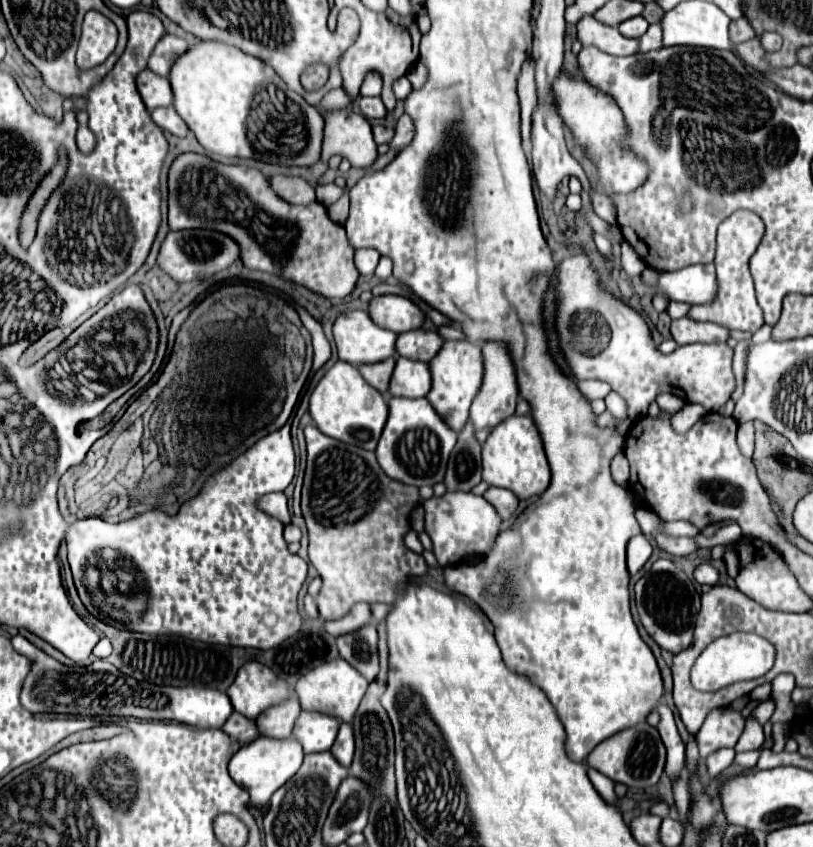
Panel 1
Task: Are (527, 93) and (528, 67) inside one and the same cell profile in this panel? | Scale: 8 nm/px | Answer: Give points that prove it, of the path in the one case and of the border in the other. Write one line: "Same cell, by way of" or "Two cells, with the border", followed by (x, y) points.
Same cell, by way of (527, 80)

